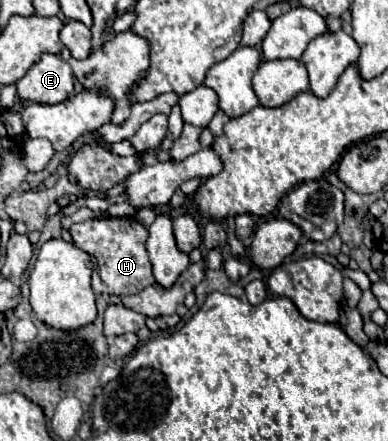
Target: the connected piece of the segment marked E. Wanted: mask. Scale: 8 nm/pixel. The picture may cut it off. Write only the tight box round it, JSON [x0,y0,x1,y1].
[17,54,73,104]

